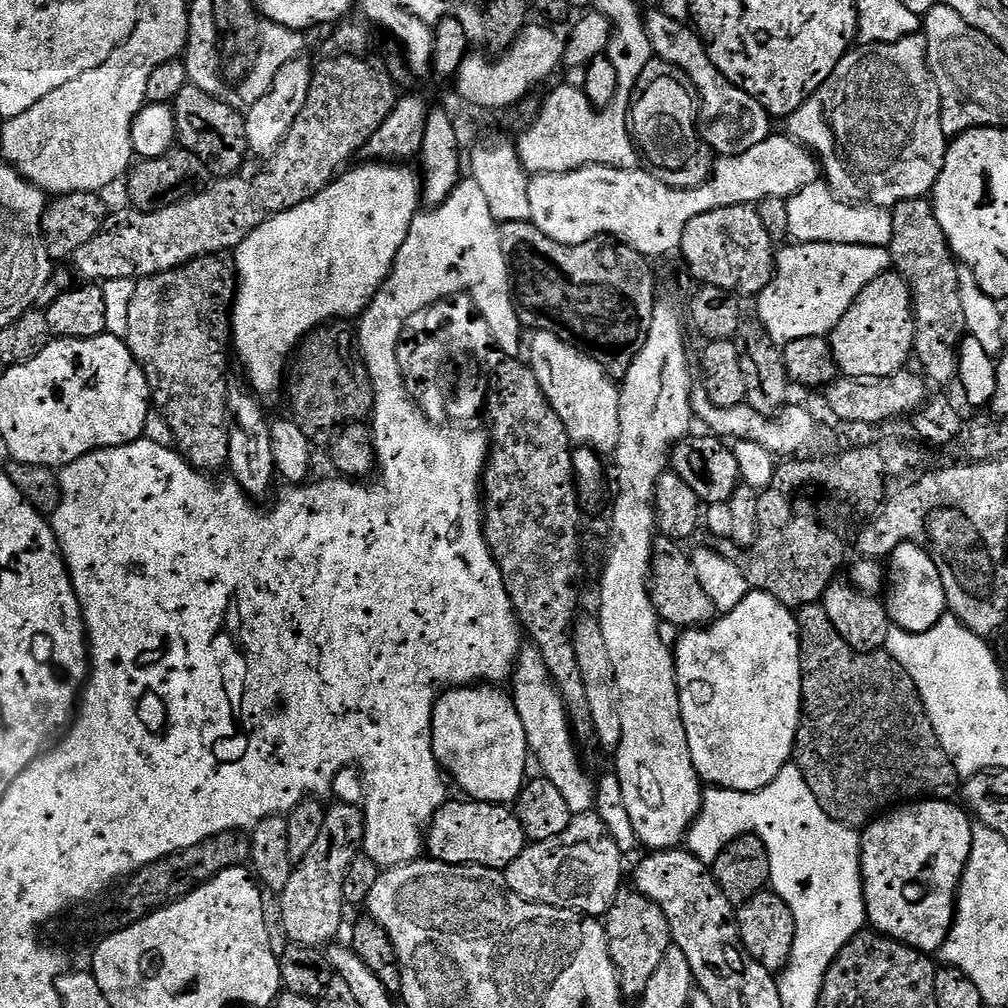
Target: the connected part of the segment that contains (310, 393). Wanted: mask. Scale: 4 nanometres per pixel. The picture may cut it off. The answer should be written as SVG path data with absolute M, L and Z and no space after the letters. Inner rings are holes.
M329 322L309 332L300 341L290 363L286 368L286 392L288 388L288 408L290 419L309 438L315 437L315 432L323 428L339 429L349 422L360 422L373 409L372 386L364 363L357 355L357 345L354 343L353 329L347 328L344 322Z

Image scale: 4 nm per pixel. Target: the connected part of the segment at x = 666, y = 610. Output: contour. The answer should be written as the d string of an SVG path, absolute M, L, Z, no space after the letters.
M660 538L652 546L652 565L650 567L650 593L652 605L657 616L665 625L673 624L676 630L699 628L712 623L717 615L716 607L706 598L706 590L698 583L694 574L691 555L683 552L677 541Z

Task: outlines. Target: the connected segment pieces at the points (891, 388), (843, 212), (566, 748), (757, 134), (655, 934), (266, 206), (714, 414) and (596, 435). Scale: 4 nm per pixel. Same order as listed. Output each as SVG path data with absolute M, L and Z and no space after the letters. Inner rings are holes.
M901 370L890 374L886 378L851 378L837 379L836 383L829 384L826 389L828 395L828 408L836 415L837 421L866 422L873 426L880 426L887 420L896 420L899 416L907 417L909 414L921 409L926 401L923 375Z
M817 182L798 190L787 199L788 235L797 244L857 244L888 248L891 242L889 209L840 199L827 183Z
M528 646L517 655L510 677L510 695L516 703L518 718L526 730L528 751L540 763L543 779L554 782L554 787L562 793L566 806L573 814L588 814L596 807L597 781L588 777L586 769L580 765L580 756L576 753L577 741L574 729L564 709L556 687L552 685L550 674L542 662L539 652Z
M659 9L645 13L645 28L653 55L682 70L685 79L698 99L697 128L703 142L715 155L741 156L747 150L768 140L772 134L772 118L757 99L751 98L740 87L734 86L714 66L704 41L693 27L681 20L674 20Z
M622 890L614 898L607 916L602 920L608 935L610 958L620 977L620 989L625 997L639 998L646 990L646 982L654 975L658 962L662 962L662 954L673 947L672 931L666 914L650 898L646 898L635 890Z
M335 54L329 60L324 60L319 65L315 65L312 73L312 81L310 82L310 90L306 94L306 106L302 106L302 110L298 114L298 118L294 122L294 126L290 126L290 130L286 134L286 138L276 147L275 152L271 153L257 168L245 166L236 173L235 176L221 176L213 179L203 190L197 190L192 195L187 196L184 200L180 200L176 204L171 204L165 208L159 208L156 212L139 212L134 207L123 206L117 212L109 211L104 217L102 226L98 230L98 234L94 234L94 238L90 238L90 242L86 242L86 246L82 246L78 250L74 250L70 257L72 268L81 276L84 282L103 282L105 280L131 280L133 282L144 279L145 276L157 276L163 272L169 272L175 268L180 268L184 264L189 264L191 260L197 260L200 256L219 257L220 252L231 253L240 247L242 241L254 231L258 226L262 226L272 216L277 216L279 212L290 210L294 206L298 206L302 202L306 202L310 198L314 198L314 194L318 194L325 186L331 184L334 177L349 163L348 159L355 154L356 151L363 149L367 145L368 140L378 130L378 126L382 126L382 122L390 114L390 110L396 105L398 99L397 89L394 87L393 81L389 79L383 71L380 72L372 64L367 64L359 55L356 54Z
M702 386L692 389L692 415L697 421L705 424L707 431L714 437L723 438L728 442L738 440L749 440L758 442L758 446L763 446L767 452L772 453L776 458L792 458L803 450L807 444L812 444L820 436L820 428L816 425L816 420L804 408L789 403L784 406L774 416L763 416L758 411L752 409L748 404L743 403L729 408L719 408L710 402Z
M536 332L533 335L532 345L527 345L526 357L534 378L538 380L538 386L542 388L542 394L548 399L549 406L562 418L562 426L566 426L568 438L573 445L591 448L597 454L615 453L618 442L618 430L620 429L620 390L617 381L605 372L604 367L593 356L578 351L574 346L562 342L549 332Z

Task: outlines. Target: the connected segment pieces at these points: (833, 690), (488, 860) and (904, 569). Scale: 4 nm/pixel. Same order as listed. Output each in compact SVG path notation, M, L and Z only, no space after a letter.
M823 603L811 605L811 612L810 702L805 703L800 714L794 763L814 798L818 798L818 806L822 806L831 820L860 830L877 816L909 802L951 801L955 797L952 795L961 791L962 778L946 750L942 750L942 742L938 742L938 734L926 714L914 678L906 674L887 650L859 652L851 648L846 638L834 630L834 622L830 622L830 614L826 614Z
M449 799L432 815L432 823L426 829L427 855L444 864L473 864L507 870L526 847L526 837L515 811L502 804L459 799Z
M900 544L886 560L886 607L893 625L907 632L925 632L948 612L946 590L938 574L938 566L924 548L916 544Z

